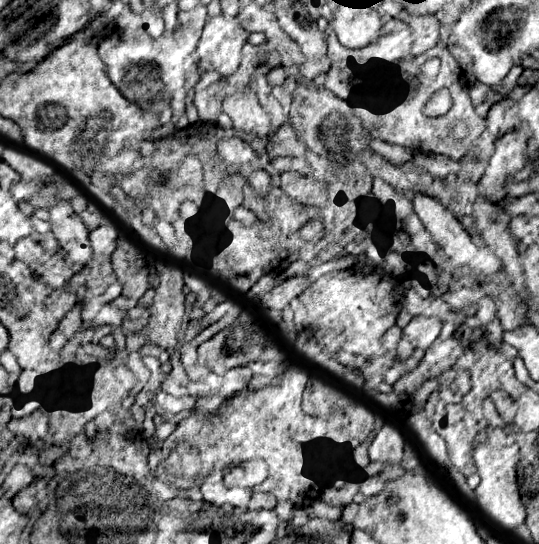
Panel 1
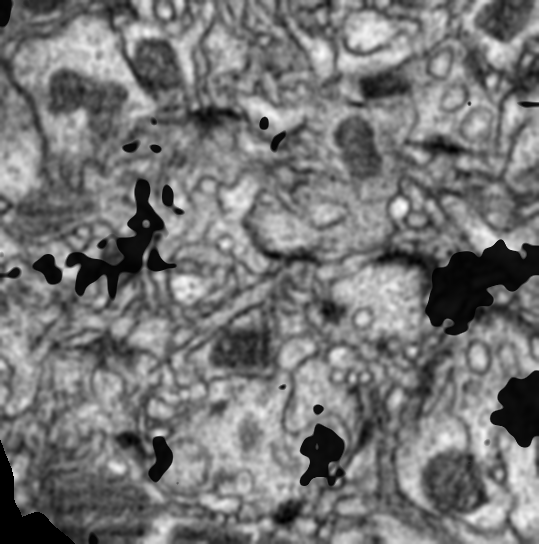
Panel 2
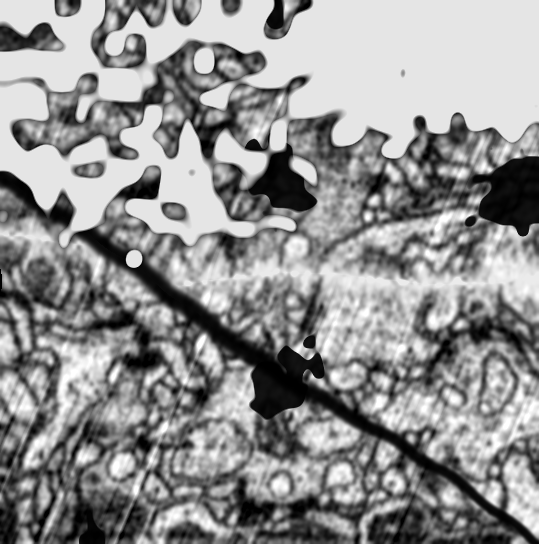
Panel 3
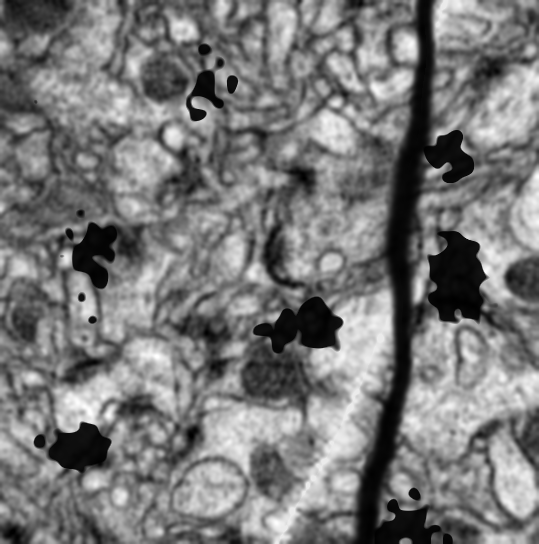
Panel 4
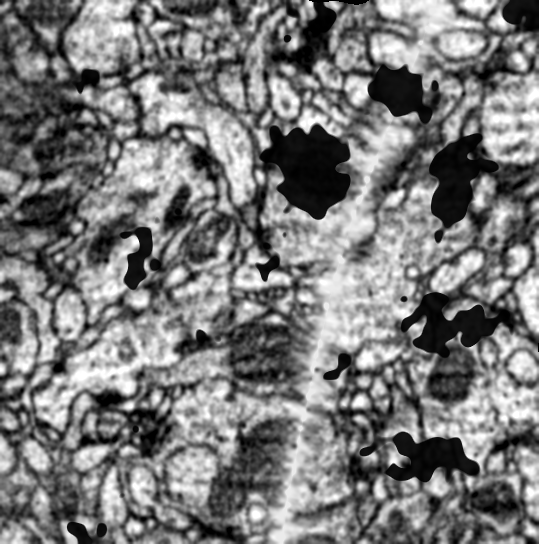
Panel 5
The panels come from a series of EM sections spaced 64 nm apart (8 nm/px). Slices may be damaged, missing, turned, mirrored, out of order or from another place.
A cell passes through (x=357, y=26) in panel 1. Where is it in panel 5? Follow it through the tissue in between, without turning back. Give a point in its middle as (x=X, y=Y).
(x=386, y=49)

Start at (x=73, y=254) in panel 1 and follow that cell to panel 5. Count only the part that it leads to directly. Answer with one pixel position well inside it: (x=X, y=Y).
(x=69, y=320)

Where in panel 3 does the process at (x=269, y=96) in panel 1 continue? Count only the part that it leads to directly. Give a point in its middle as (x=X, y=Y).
(x=231, y=68)

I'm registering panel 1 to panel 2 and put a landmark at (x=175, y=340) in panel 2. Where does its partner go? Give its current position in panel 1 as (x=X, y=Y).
(x=187, y=332)

